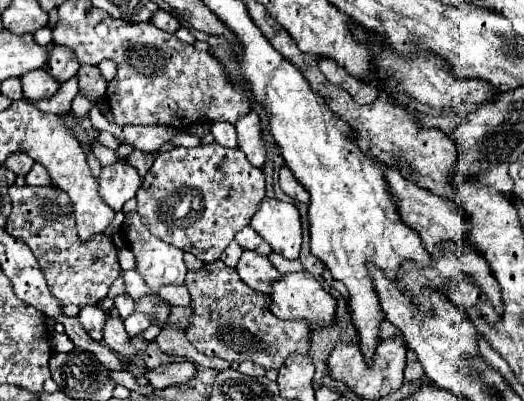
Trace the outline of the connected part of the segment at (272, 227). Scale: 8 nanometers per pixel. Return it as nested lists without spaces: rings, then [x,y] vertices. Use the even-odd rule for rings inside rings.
[[[265,197],[249,223],[275,253],[297,259],[301,251],[301,217],[293,203]]]

